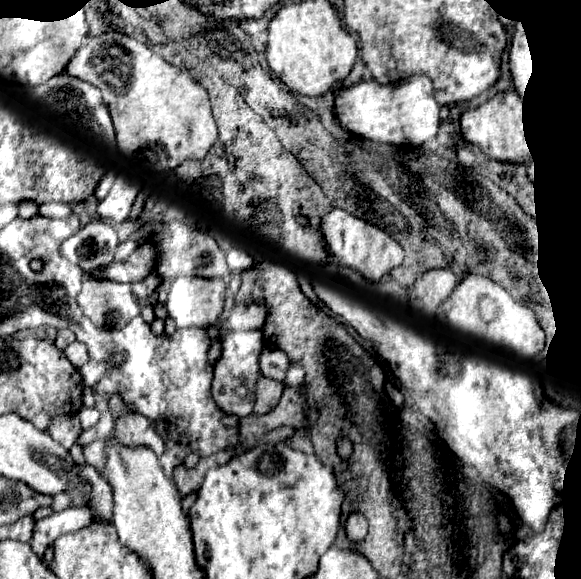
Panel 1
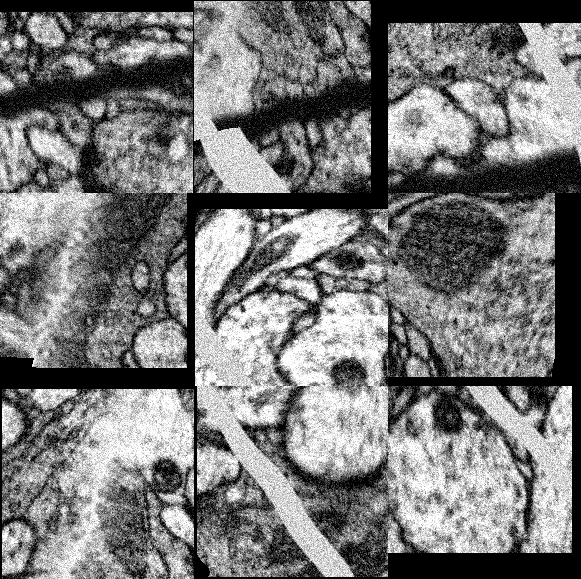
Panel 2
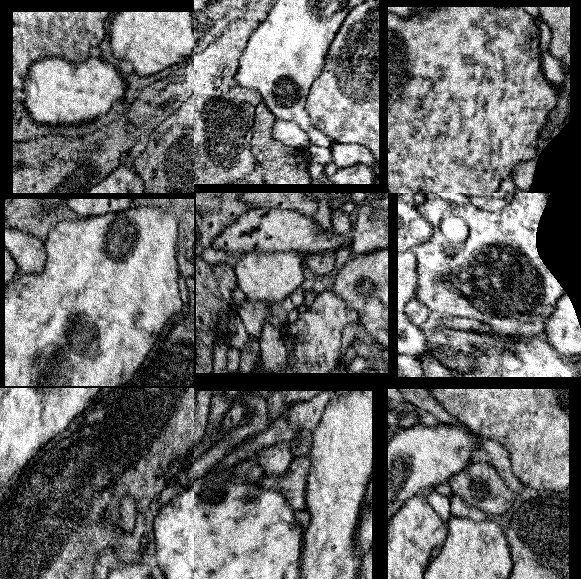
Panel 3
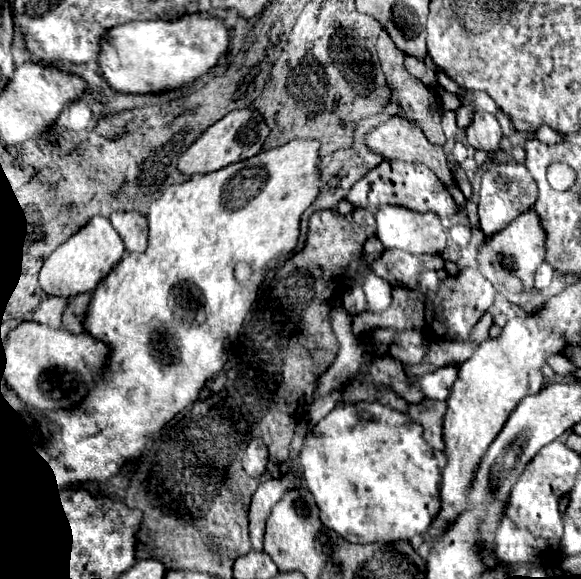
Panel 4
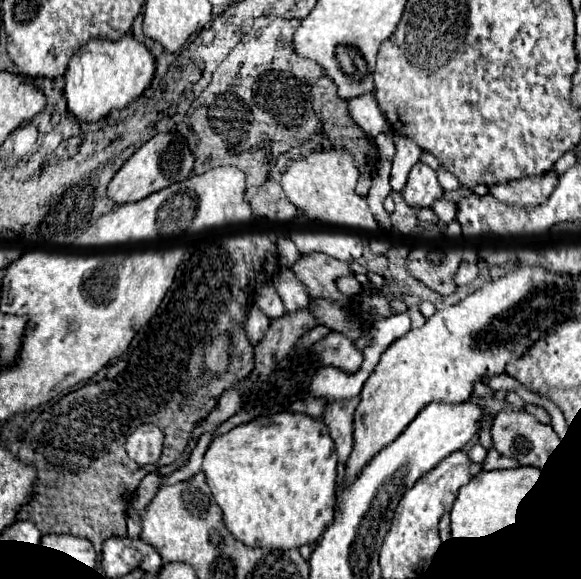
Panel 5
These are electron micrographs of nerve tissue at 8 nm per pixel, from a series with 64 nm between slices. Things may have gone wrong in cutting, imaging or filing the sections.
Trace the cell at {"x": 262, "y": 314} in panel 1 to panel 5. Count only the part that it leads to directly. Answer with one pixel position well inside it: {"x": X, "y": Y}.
{"x": 316, "y": 273}

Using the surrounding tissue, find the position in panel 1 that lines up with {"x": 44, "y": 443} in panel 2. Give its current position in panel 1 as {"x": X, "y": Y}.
{"x": 315, "y": 132}

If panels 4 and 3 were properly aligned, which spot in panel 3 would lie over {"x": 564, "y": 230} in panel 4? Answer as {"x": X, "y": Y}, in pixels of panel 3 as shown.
{"x": 448, "y": 275}

